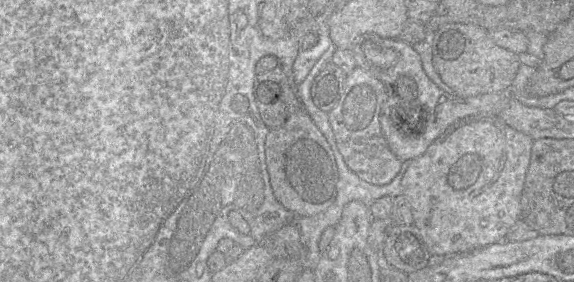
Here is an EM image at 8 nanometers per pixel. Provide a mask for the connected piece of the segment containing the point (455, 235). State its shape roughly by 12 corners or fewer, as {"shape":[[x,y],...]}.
{"shape":[[452,123],[402,193],[435,259],[505,241],[534,140]]}

